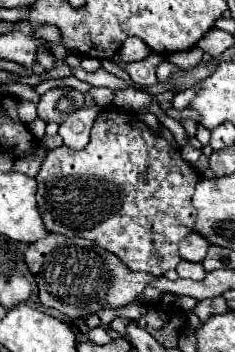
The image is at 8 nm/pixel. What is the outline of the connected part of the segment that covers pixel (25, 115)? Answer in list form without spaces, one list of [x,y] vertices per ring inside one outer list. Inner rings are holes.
[[[18,100],[17,112],[18,116],[25,124],[29,124],[37,118],[36,105],[30,101]]]

